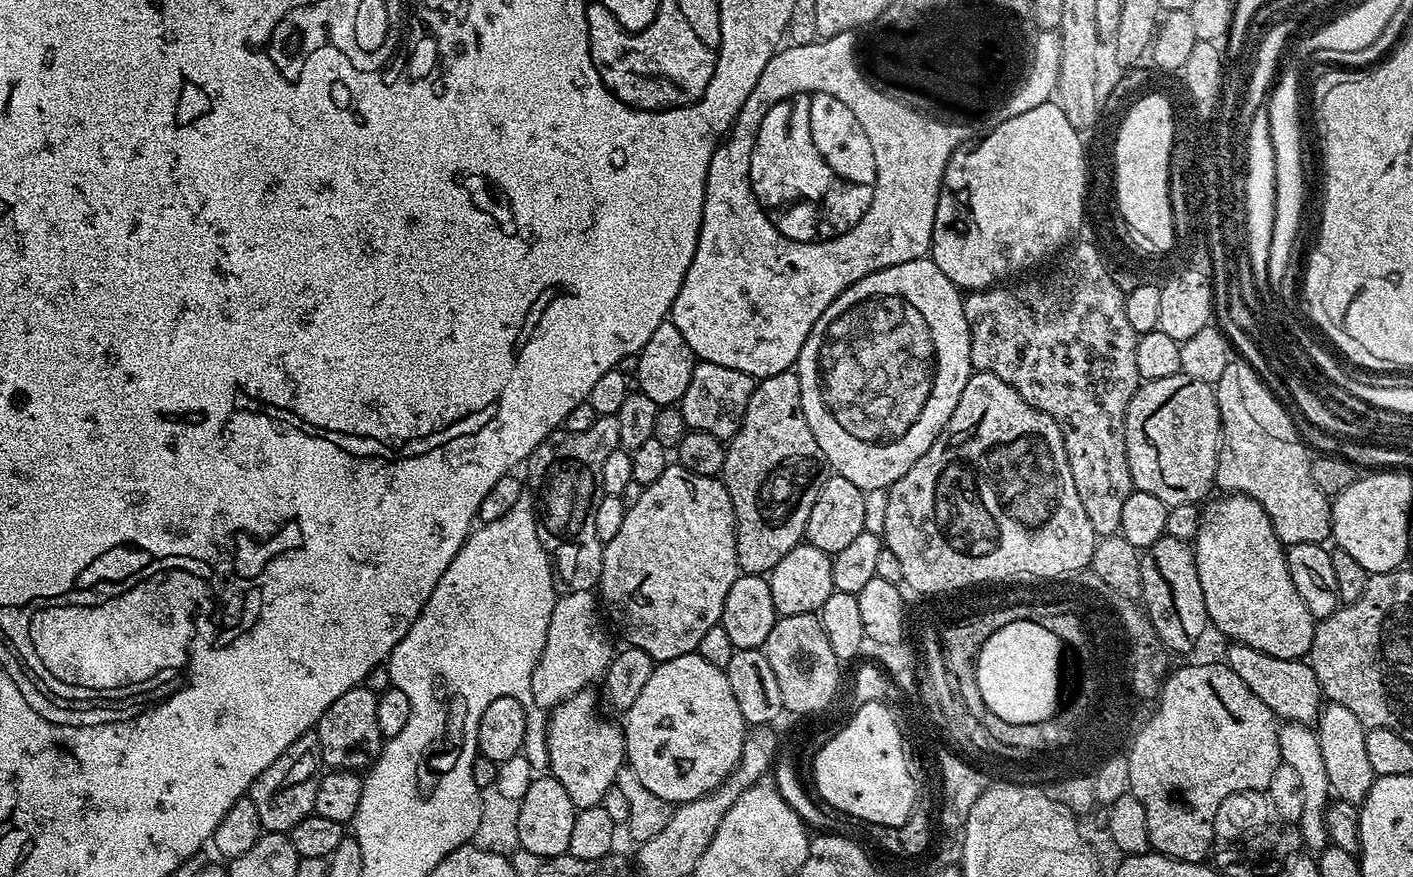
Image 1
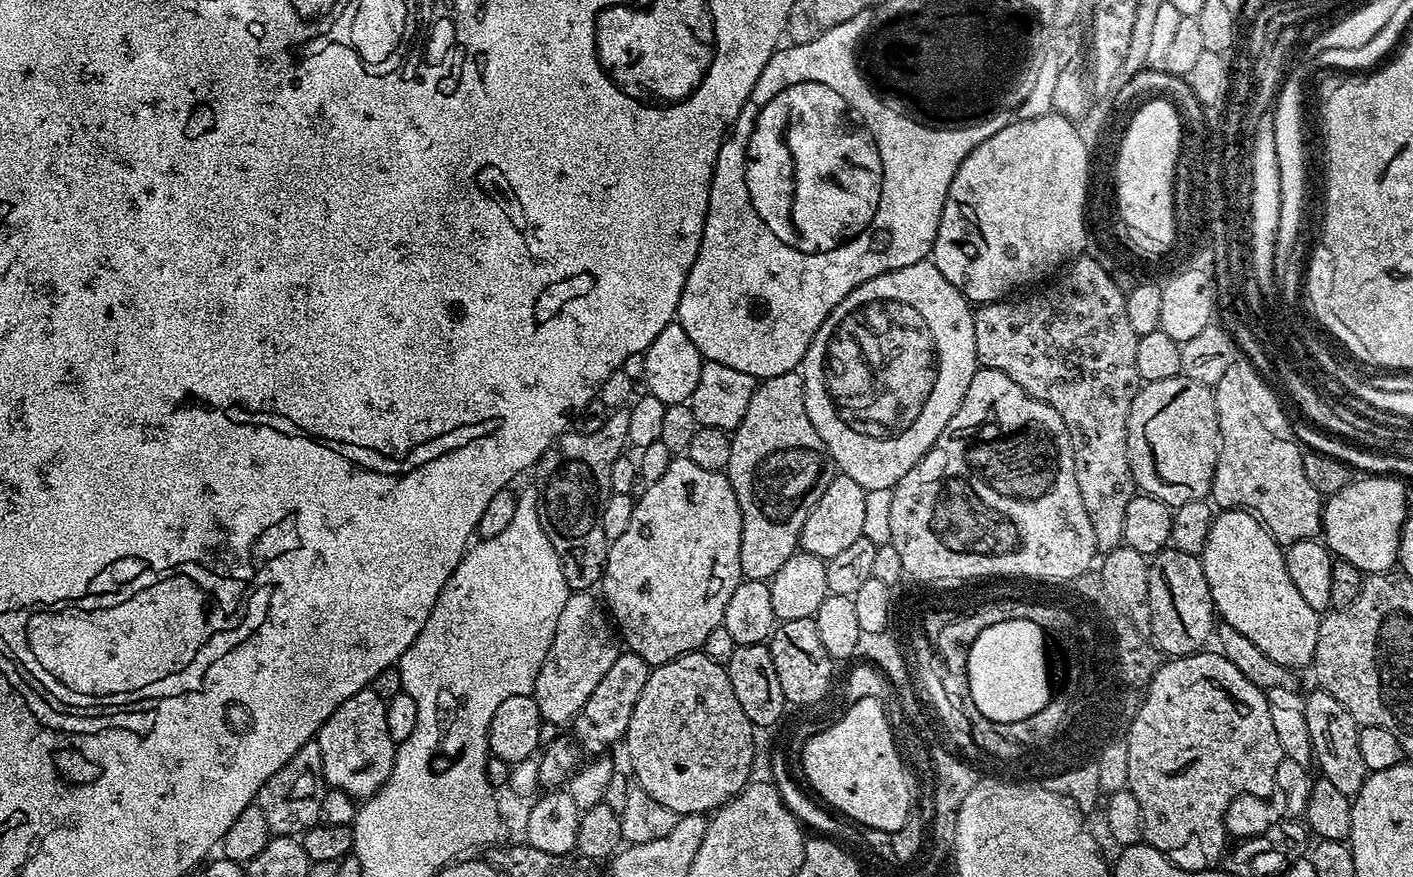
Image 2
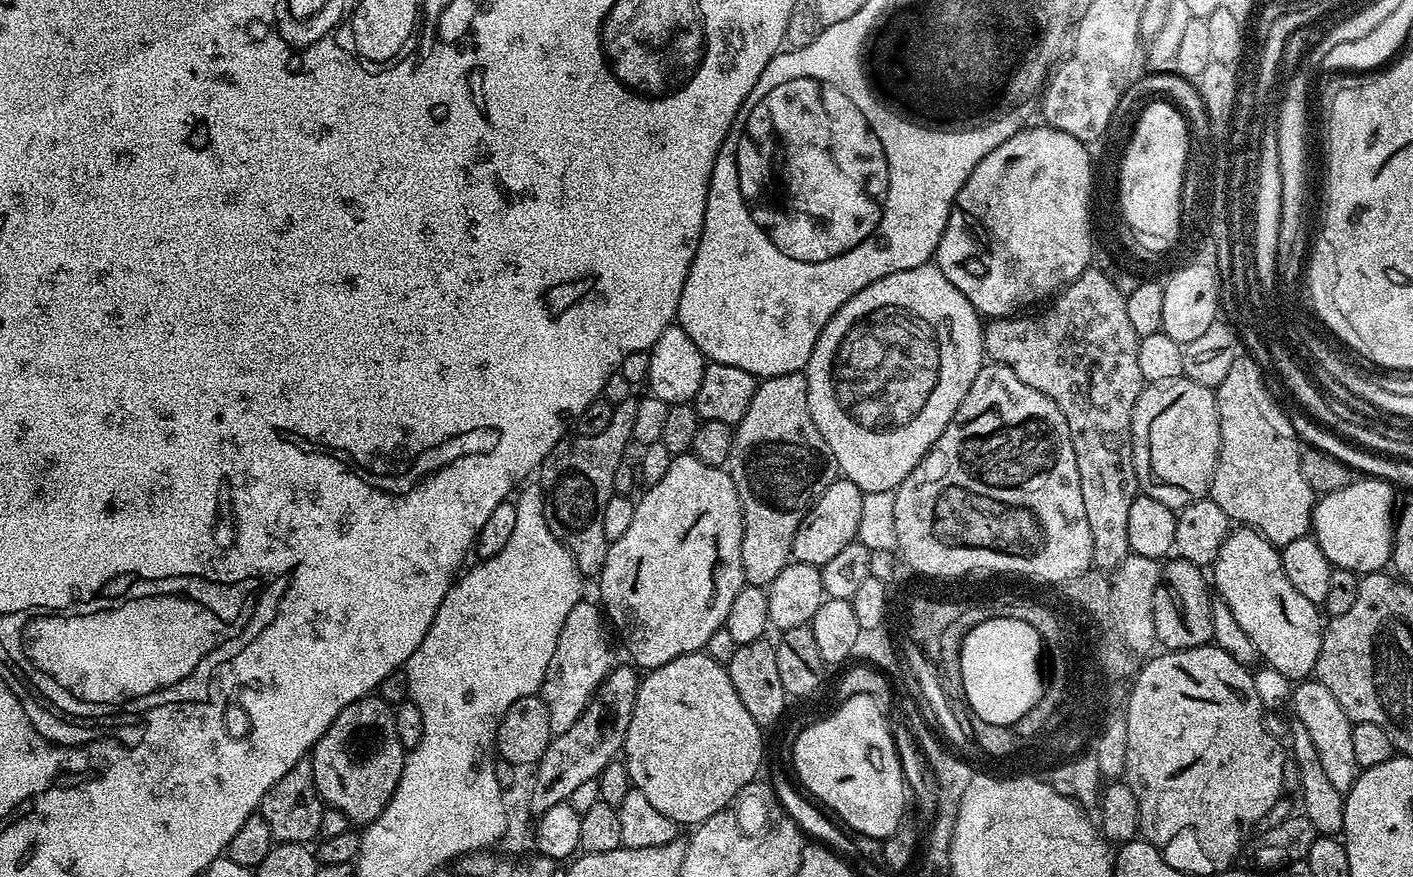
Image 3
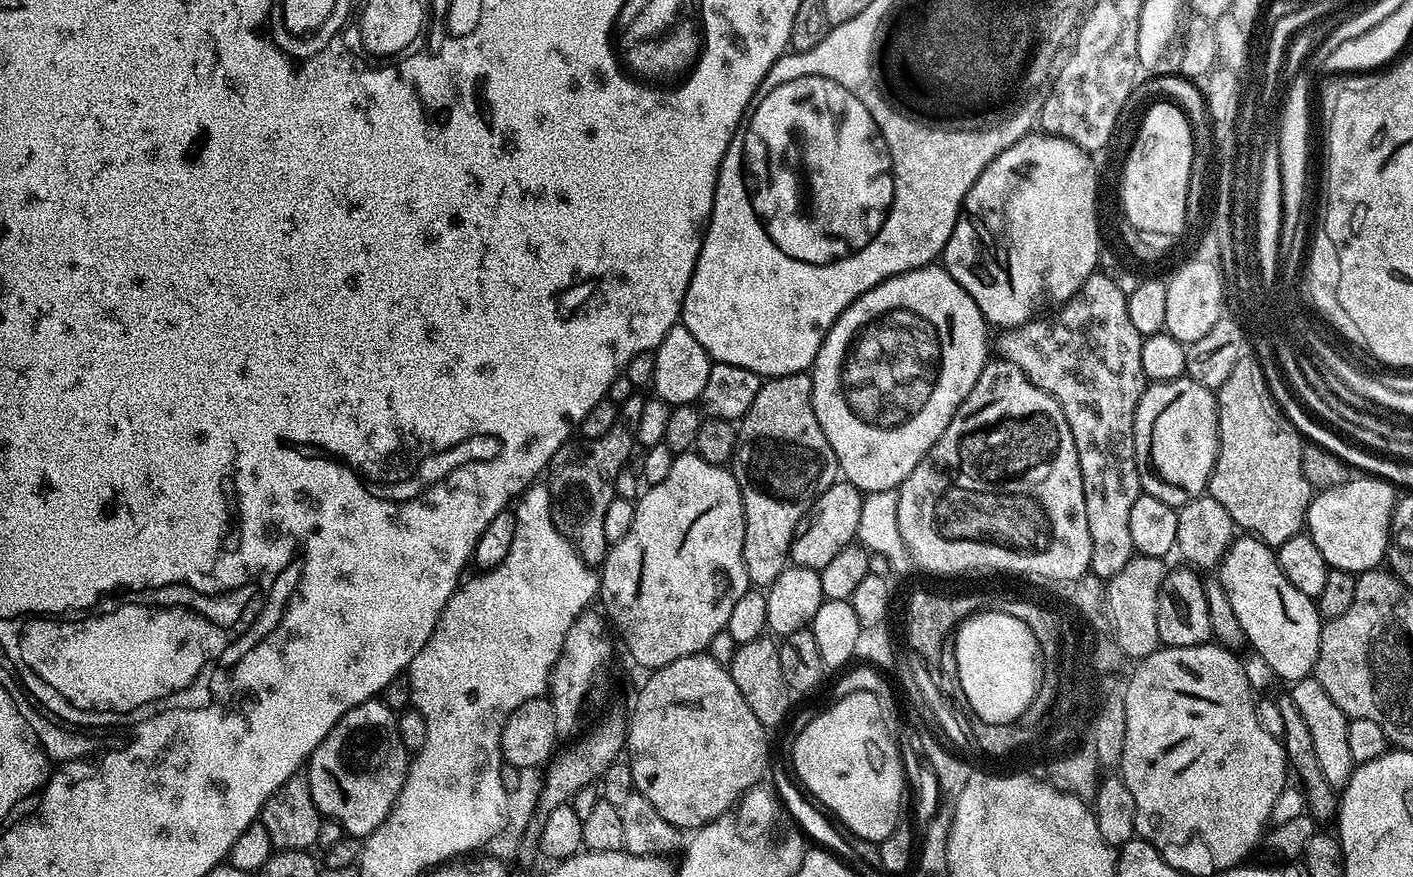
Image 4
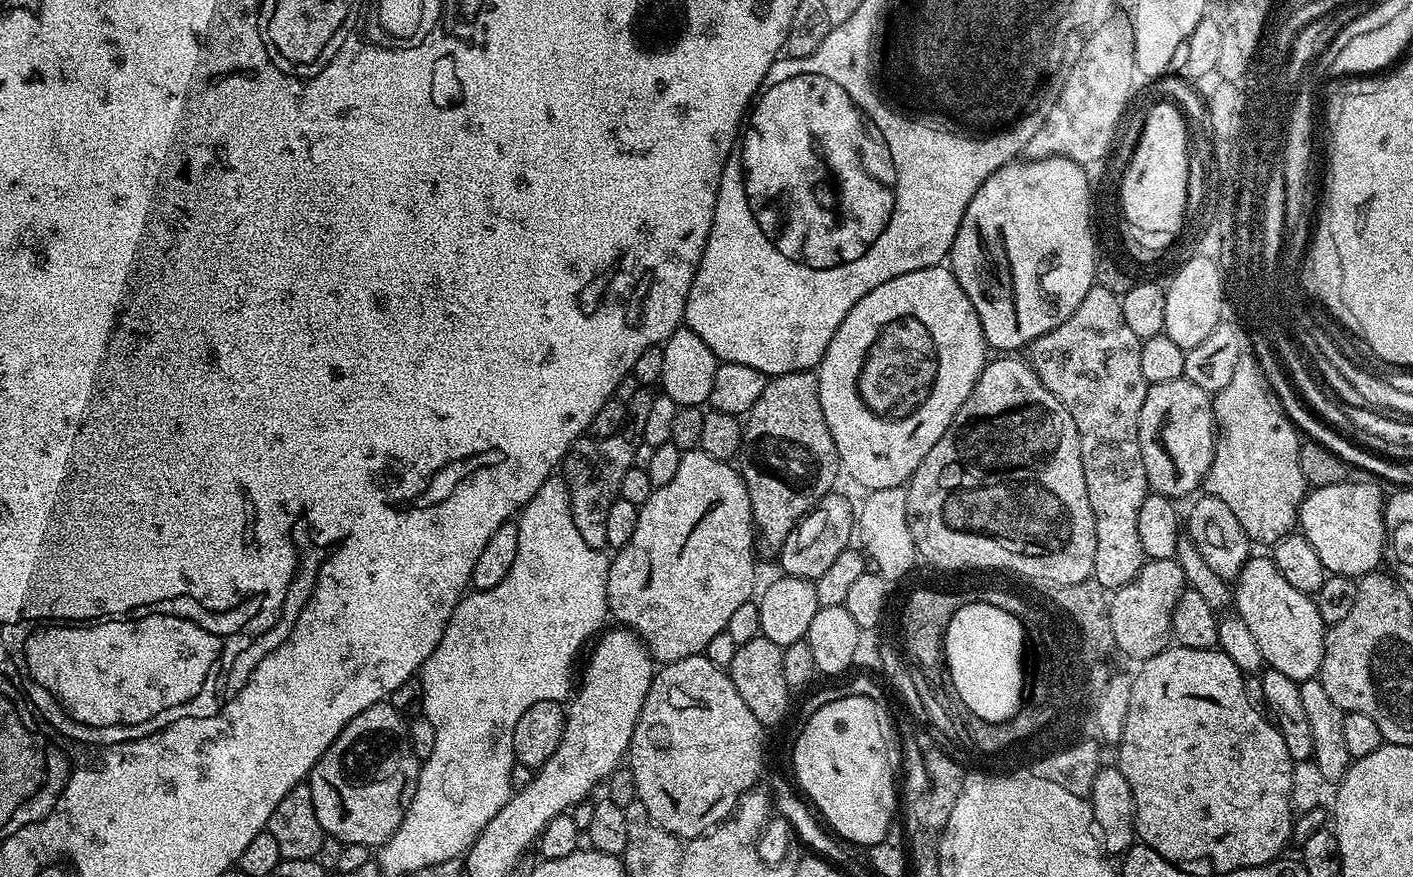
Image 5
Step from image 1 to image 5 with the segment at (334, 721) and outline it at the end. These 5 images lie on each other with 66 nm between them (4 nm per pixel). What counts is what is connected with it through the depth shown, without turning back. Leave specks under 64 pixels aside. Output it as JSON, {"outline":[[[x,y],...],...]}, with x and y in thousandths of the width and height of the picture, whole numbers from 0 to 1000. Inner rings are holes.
{"outline":[[[277,800],[265,803],[253,819],[251,819],[236,842],[236,846],[225,864],[217,891],[219,905],[222,910],[222,928],[225,928],[225,937],[230,950],[241,959],[243,964],[253,962],[263,969],[268,968],[280,950],[286,932],[286,922],[293,910],[293,901],[296,896],[299,868],[294,863],[290,851],[289,826],[282,810],[279,810]]]}

